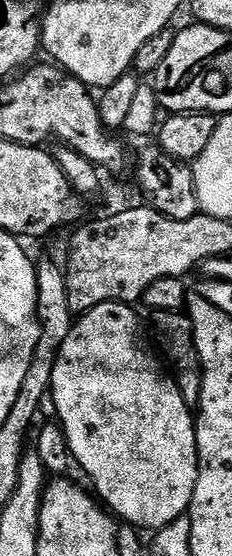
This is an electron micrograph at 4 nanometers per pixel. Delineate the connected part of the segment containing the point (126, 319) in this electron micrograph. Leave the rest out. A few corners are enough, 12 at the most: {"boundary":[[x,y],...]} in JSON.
{"boundary":[[125,302],[81,315],[49,393],[105,509],[157,532],[196,418]]}

